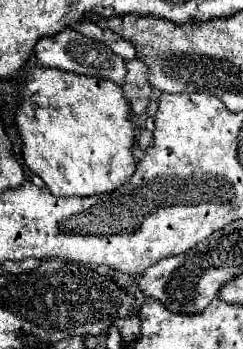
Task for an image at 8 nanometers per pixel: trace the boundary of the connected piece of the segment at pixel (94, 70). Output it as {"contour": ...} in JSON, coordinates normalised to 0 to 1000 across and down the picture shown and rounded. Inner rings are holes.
{"contour":[[[272,80],[263,92],[239,92],[230,103],[181,103],[173,115],[156,115],[156,126],[140,132],[140,155],[148,172],[173,189],[206,189],[206,195],[247,195],[272,206],[313,206],[313,212],[354,212],[354,218],[395,218],[395,223],[436,223],[477,235],[486,246],[510,241],[510,218],[519,218],[519,189],[510,189],[510,166],[469,155],[428,120],[395,120],[395,115],[354,115],[346,103],[329,103],[321,92],[296,92],[288,80]]]}

